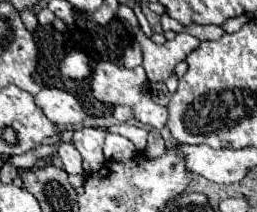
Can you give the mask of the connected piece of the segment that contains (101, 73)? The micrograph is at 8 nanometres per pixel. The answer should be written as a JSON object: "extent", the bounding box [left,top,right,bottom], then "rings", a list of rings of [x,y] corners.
{"extent":[92,60,168,131],"rings":[[[101,60],[95,64],[98,65],[95,65],[92,69],[92,95],[100,103],[112,105],[112,107],[116,107],[116,105],[128,105],[128,107],[132,107],[134,117],[142,125],[146,125],[150,129],[160,131],[166,125],[166,121],[168,121],[166,107],[154,103],[152,95],[148,91],[144,91],[144,87],[146,87],[148,81],[146,81],[146,71],[142,67],[126,69],[126,67],[120,67],[120,65],[116,65],[116,63],[112,63],[109,60]]]}

